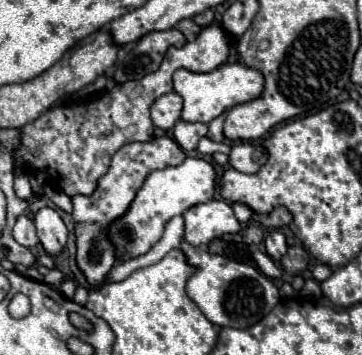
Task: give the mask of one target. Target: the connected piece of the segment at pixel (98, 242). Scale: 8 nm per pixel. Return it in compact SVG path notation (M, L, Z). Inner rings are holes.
M155 137L147 143L129 143L123 145L111 161L109 171L99 179L99 187L93 195L73 197L73 221L75 221L75 233L77 233L77 265L85 273L91 287L99 287L105 283L105 275L115 263L115 247L107 239L107 227L111 221L121 217L131 201L135 199L137 189L143 185L145 177L151 171L165 169L171 165L179 165L185 161L183 149L169 137Z

